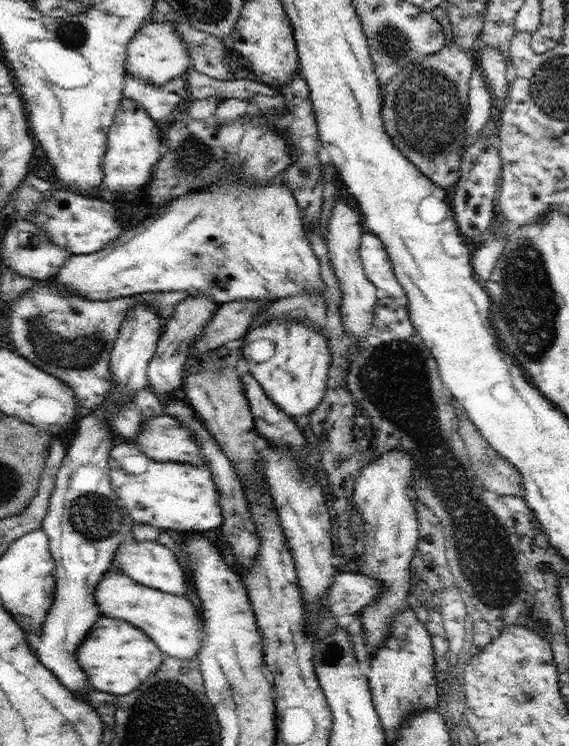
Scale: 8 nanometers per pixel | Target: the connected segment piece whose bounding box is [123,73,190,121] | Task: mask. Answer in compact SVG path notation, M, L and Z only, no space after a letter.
M132 73L124 75L123 98L130 98L142 106L152 120L164 120L178 106L178 102L187 96L190 96L190 92L183 75L172 78L166 85L138 79Z

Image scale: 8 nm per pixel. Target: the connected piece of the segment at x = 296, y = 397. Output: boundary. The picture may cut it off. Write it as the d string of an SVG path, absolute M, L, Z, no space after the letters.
M292 319L272 320L248 331L242 339L242 354L250 374L260 383L266 396L302 424L322 402L328 380L332 352L326 333Z

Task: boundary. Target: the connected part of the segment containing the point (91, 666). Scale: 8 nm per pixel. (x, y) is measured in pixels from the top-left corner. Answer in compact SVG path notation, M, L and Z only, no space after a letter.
M106 615L98 618L78 652L78 662L86 670L90 684L110 694L128 694L136 690L140 682L144 682L162 666L162 660L162 652L158 650L154 640L144 634L144 630L132 626L126 620L116 620Z

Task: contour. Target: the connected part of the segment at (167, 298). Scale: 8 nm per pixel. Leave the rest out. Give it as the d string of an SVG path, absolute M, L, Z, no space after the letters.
M36 279L35 283L9 304L8 334L20 356L40 370L64 381L76 397L76 404L94 411L114 385L110 374L110 353L116 342L129 309L146 304L156 310L164 334L174 315L176 304L186 298L187 292L143 292L141 295L121 296L114 301L90 300L76 291L68 291L52 279Z

